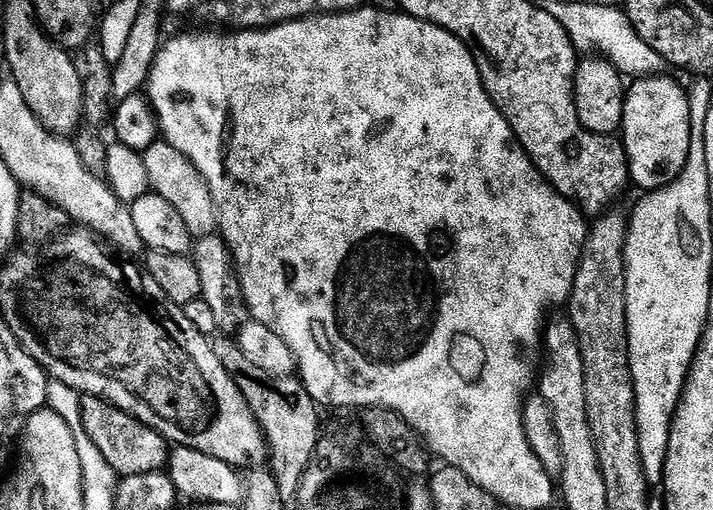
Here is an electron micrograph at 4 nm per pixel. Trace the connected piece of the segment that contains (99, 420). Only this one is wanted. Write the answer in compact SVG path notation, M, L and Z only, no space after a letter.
M84 396L80 401L82 422L86 434L102 450L106 462L110 462L112 469L121 477L132 475L146 475L159 473L169 463L170 445L168 446L165 433L158 432L152 425L145 423L139 416L124 413L118 406L103 401L102 398Z

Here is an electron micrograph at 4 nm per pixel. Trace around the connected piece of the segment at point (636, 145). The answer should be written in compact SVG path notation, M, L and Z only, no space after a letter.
M668 74L633 79L624 93L622 143L628 156L628 174L633 185L637 184L638 187L644 188L640 190L649 193L673 184L682 174L686 158L690 158L690 102L685 85L671 80Z

